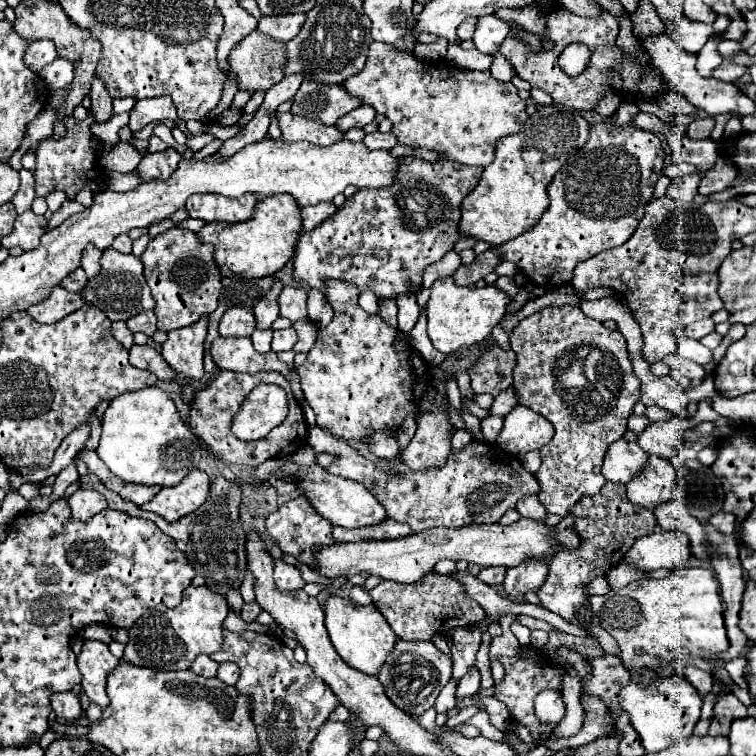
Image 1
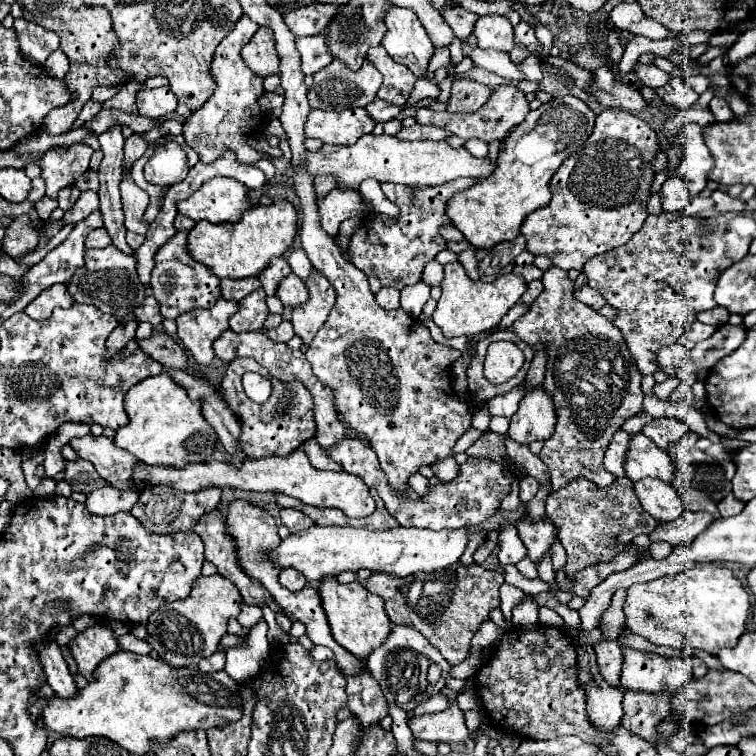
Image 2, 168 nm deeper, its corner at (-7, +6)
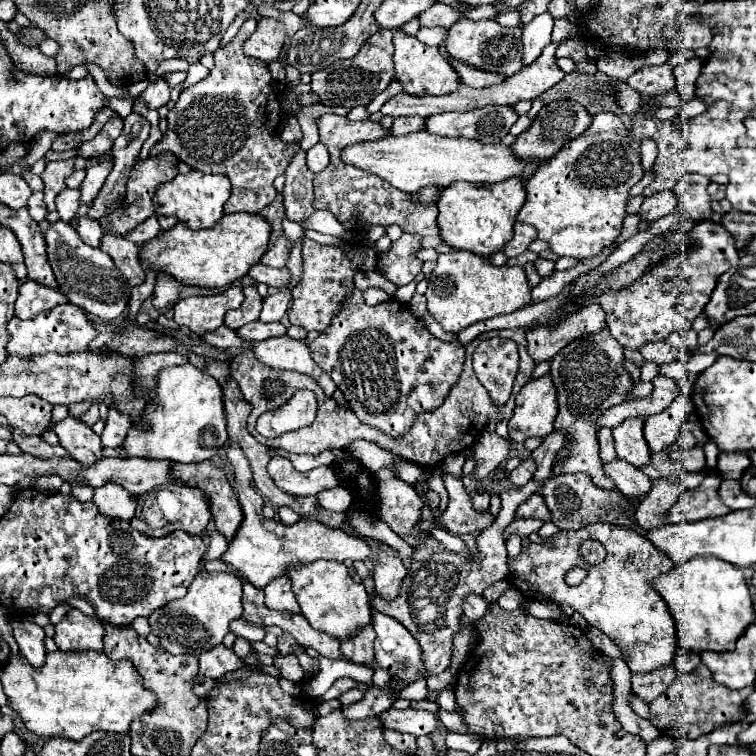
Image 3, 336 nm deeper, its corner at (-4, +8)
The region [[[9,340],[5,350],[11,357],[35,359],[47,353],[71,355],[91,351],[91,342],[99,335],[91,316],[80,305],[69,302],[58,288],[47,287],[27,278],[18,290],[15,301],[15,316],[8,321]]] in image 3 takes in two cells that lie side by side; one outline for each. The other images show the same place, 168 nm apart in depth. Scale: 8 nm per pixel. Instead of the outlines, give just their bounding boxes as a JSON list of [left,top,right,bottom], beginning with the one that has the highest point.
[[15,278,69,320],[5,303,99,359]]

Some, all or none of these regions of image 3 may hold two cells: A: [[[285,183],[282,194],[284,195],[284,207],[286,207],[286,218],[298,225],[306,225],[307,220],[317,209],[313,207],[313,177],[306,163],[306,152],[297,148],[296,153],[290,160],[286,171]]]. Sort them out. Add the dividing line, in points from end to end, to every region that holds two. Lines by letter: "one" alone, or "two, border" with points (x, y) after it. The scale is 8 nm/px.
A: one

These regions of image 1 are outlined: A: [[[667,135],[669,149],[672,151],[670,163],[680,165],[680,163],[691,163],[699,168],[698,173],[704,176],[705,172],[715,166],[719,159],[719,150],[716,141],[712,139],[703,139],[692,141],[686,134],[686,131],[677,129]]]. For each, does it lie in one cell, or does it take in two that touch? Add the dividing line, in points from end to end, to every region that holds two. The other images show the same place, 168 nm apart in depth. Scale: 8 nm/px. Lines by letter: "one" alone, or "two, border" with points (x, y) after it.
A: one

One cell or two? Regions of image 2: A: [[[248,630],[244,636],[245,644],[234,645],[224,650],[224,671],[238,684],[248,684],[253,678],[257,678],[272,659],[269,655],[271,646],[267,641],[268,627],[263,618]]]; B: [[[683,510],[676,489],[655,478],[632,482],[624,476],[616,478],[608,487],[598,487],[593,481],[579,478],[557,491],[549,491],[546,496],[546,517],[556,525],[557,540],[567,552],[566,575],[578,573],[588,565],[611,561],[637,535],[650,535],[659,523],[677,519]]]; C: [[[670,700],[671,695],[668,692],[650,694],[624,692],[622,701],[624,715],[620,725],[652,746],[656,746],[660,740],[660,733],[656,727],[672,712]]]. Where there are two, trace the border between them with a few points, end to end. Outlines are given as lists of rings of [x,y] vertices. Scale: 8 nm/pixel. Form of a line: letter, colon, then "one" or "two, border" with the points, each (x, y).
A: one
B: two, border (633, 482), (632, 489), (640, 505), (658, 523)
C: one

